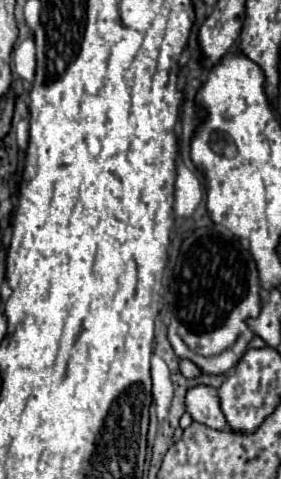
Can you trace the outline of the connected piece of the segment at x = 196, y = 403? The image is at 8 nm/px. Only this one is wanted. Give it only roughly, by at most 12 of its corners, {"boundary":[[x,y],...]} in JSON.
{"boundary":[[195,386],[187,412],[199,424],[227,430],[217,390]]}

